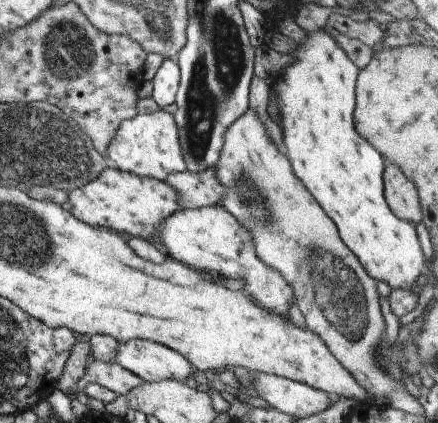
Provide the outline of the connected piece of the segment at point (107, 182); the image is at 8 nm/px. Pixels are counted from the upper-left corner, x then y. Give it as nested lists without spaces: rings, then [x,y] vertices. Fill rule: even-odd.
[[[111,164],[96,179],[82,187],[71,189],[66,194],[67,203],[71,207],[69,213],[78,221],[91,227],[100,226],[117,234],[139,237],[154,245],[159,225],[171,213],[180,209],[177,207],[177,193],[173,193],[173,187],[169,187],[167,183],[119,171]]]

